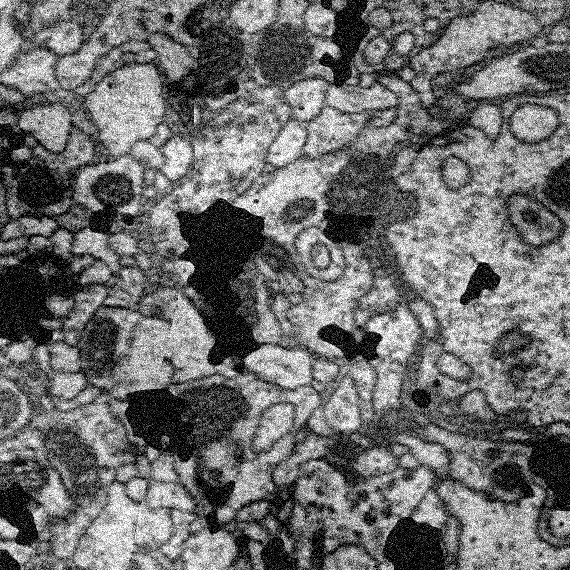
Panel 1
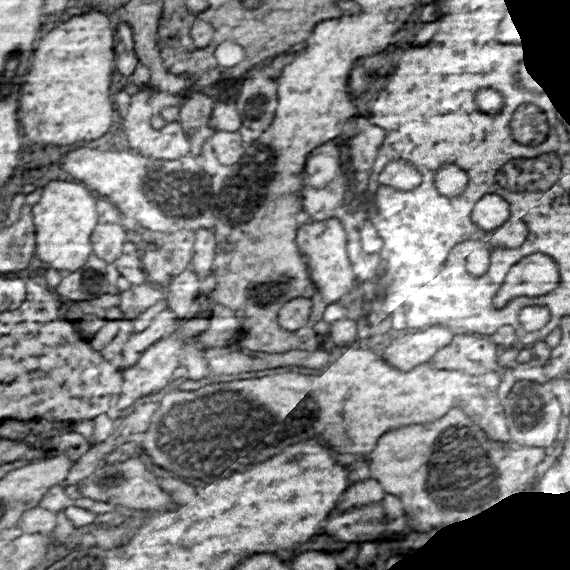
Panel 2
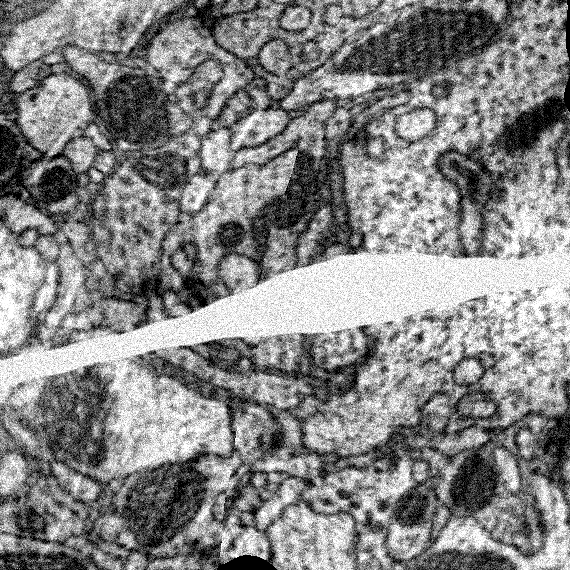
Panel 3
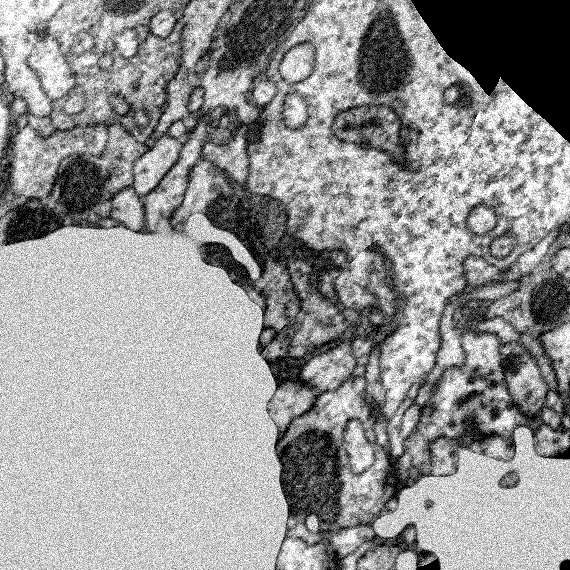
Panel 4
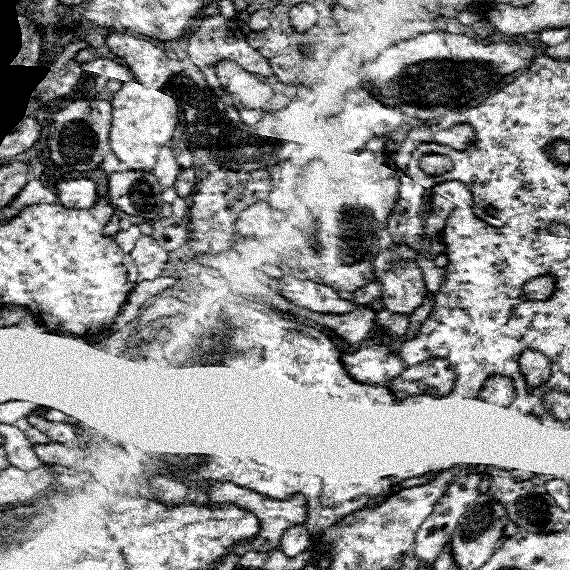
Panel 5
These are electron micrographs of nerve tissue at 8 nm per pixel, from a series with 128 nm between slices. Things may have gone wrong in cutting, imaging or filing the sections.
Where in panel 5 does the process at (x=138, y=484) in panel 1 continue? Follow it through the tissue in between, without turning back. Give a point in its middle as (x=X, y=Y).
(x=169, y=491)

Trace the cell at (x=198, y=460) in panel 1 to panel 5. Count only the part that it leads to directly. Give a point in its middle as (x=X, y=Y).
(x=275, y=516)

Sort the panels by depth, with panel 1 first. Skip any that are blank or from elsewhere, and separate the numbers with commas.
1, 4, 3, 5, 2

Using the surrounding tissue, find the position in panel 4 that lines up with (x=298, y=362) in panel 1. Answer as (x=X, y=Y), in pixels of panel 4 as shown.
(x=323, y=371)

